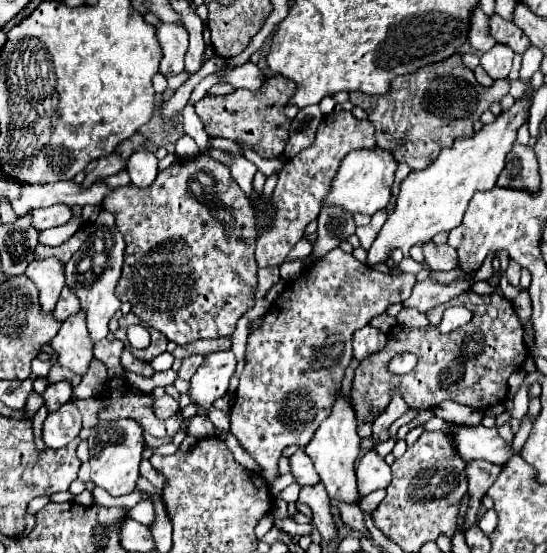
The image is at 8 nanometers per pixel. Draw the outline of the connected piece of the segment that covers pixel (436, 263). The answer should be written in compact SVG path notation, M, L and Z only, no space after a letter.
M428 241L426 245L422 245L422 251L424 251L424 263L430 269L450 271L458 267L458 255L450 245L434 245L432 241Z

